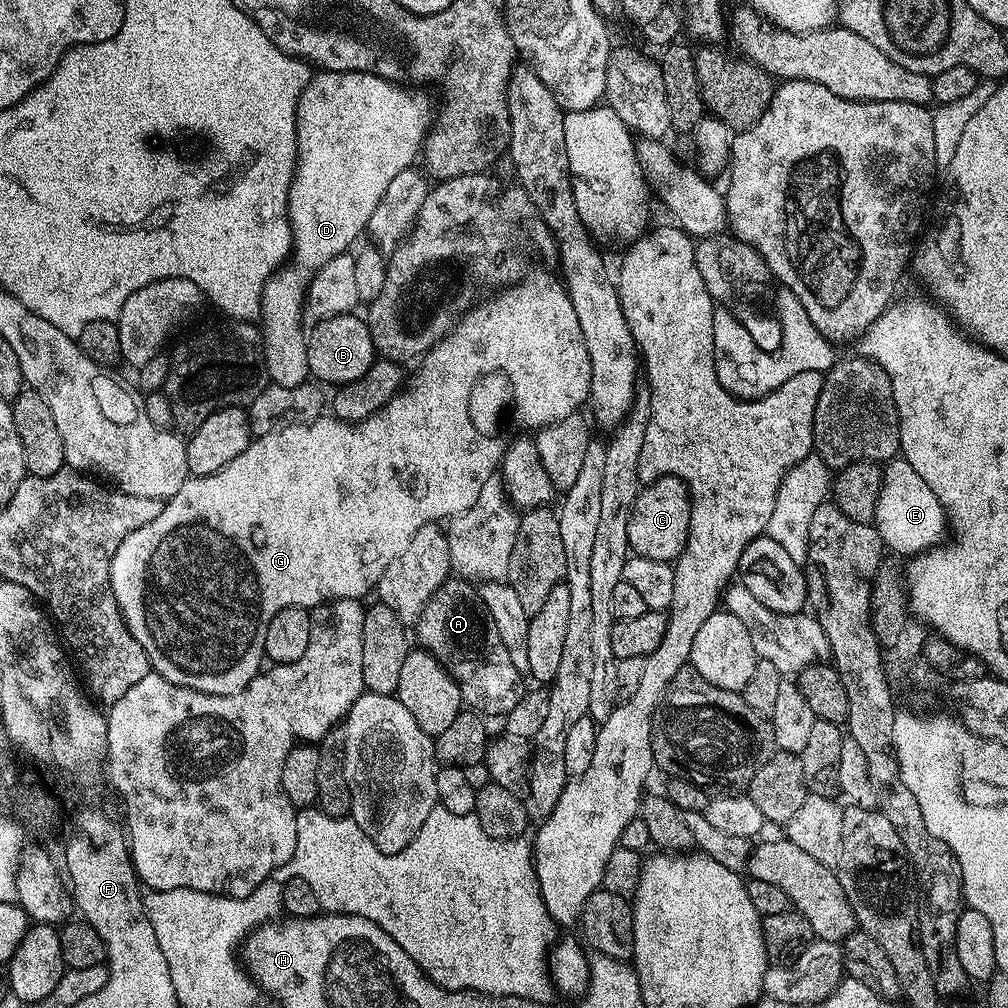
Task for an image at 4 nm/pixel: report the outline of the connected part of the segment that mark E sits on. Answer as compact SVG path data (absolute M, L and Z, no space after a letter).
M893 458L883 465L880 493L876 503L874 526L884 540L885 549L915 554L937 545L946 532L946 513L939 496L922 482L922 474L903 458Z

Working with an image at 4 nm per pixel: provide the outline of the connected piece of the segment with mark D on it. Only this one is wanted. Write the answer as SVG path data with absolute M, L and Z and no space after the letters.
M320 70L309 79L304 87L304 93L300 95L300 101L296 107L296 172L292 176L292 185L288 191L288 225L292 227L292 246L290 259L283 266L273 272L272 277L266 282L262 302L260 303L259 319L262 323L262 335L264 337L264 357L268 367L268 379L278 386L294 387L307 381L310 373L308 370L308 336L306 328L304 332L304 320L306 321L306 301L308 298L308 287L318 270L330 262L330 258L338 258L338 254L349 251L352 243L367 229L374 208L382 199L382 194L386 191L386 186L390 185L395 177L402 171L411 169L417 163L422 152L424 137L430 128L430 119L424 113L424 108L420 105L420 100L416 96L411 96L407 87L394 84L392 81L375 76L369 72L329 72Z

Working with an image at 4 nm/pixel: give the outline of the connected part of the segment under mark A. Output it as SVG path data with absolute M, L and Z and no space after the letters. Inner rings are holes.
M450 578L426 602L414 625L419 647L448 672L458 686L460 699L473 712L485 717L503 717L526 693L525 677L510 662L510 653L490 618L477 585L463 578Z

